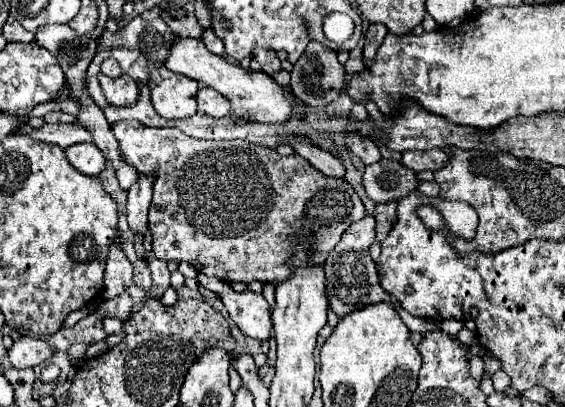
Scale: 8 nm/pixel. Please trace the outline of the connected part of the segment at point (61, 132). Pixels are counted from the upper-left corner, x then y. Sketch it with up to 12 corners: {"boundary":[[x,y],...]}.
{"boundary":[[24,124],[16,134],[66,150],[92,142],[92,134],[74,124]]}

